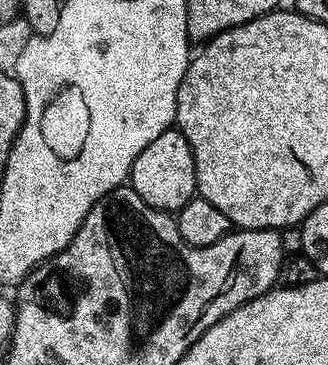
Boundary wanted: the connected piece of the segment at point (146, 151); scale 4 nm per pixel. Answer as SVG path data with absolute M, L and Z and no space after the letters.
M179 129L162 132L158 140L142 148L138 160L134 160L132 165L130 190L139 196L146 206L165 212L180 210L191 198L197 197L194 156L186 136L181 134Z

